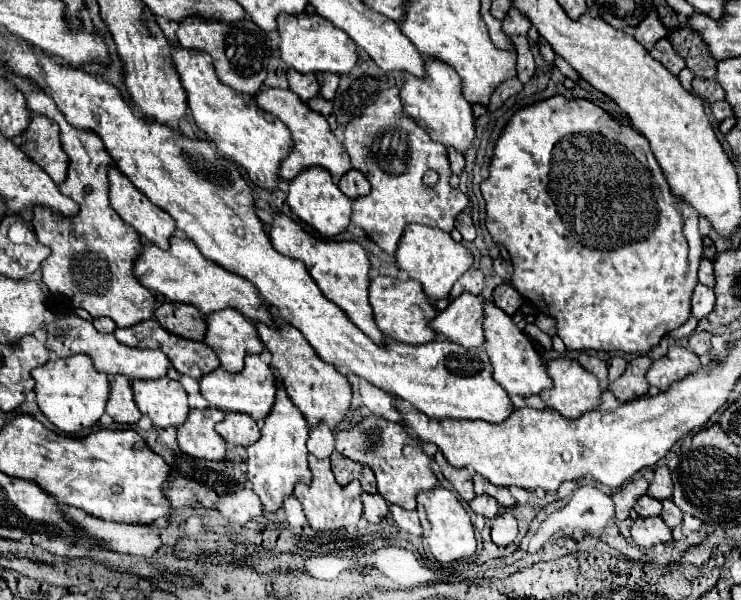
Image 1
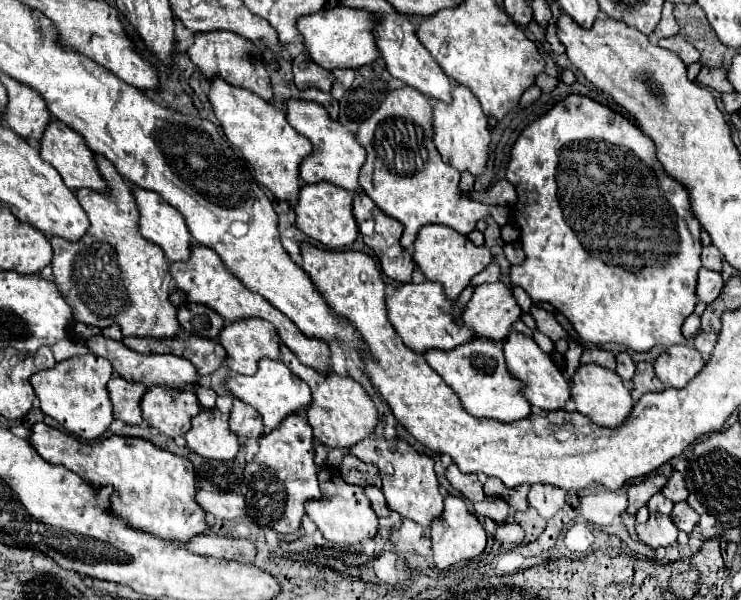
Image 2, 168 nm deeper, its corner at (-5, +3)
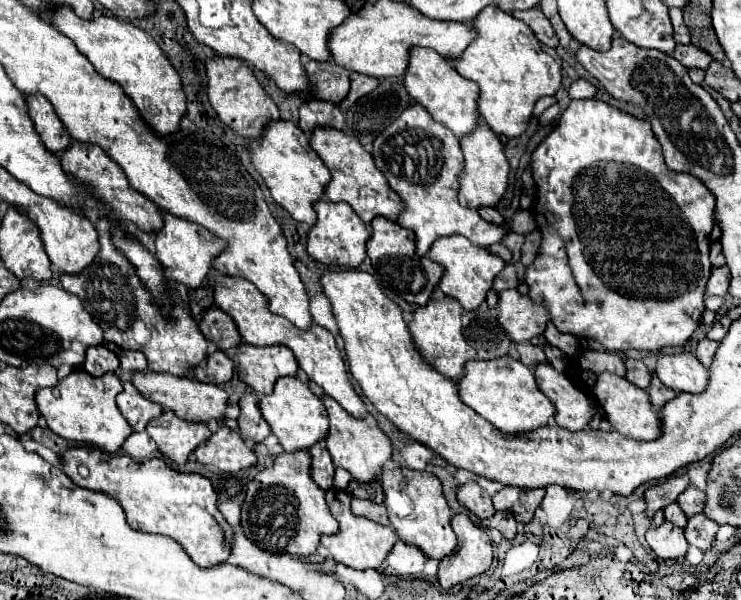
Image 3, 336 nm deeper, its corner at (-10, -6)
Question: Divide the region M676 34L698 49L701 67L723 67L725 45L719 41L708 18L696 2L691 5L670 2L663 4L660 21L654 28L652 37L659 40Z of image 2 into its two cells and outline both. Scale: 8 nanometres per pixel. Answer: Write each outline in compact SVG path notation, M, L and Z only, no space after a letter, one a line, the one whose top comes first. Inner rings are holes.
M665 2L663 4L661 18L658 25L654 28L652 37L654 39L664 39L665 37L672 37L673 35L679 34L679 26L676 18L673 15L673 9L675 4Z
M696 2L675 4L673 15L678 22L679 35L700 52L700 66L723 67L725 45L719 41L702 8Z

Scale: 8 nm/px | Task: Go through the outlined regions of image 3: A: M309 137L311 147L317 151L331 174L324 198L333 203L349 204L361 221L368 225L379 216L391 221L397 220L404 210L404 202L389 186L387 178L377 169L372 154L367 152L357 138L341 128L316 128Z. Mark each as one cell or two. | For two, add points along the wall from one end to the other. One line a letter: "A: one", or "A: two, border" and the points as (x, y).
A: one

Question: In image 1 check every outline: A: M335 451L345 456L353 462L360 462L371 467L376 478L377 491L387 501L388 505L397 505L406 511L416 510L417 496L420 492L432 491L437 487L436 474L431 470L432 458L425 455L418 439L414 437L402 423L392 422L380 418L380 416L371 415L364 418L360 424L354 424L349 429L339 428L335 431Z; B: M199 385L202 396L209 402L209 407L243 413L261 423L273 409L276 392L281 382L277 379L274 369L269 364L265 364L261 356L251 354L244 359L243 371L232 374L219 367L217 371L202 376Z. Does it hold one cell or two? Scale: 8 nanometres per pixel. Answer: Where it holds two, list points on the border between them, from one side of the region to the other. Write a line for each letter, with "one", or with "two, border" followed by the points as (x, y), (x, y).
A: one
B: one

